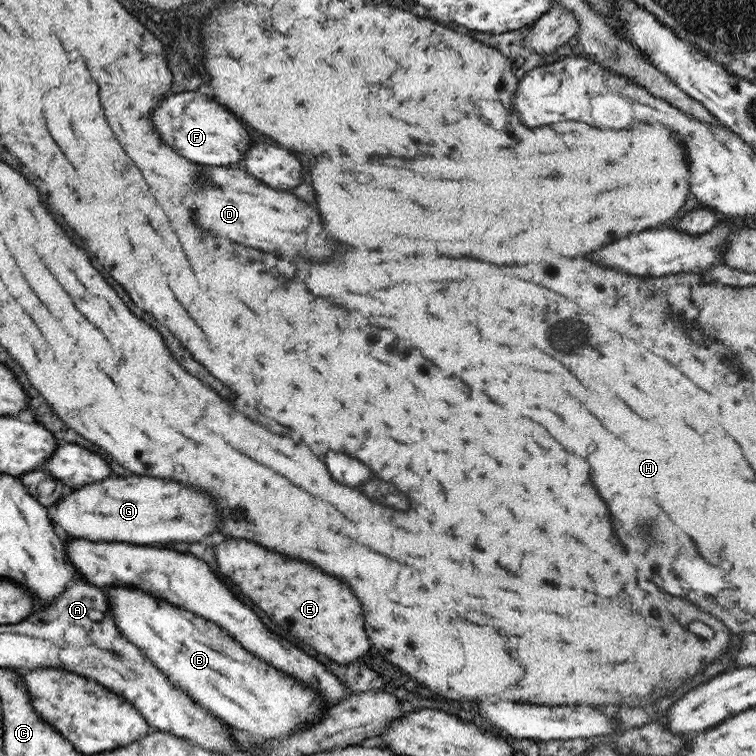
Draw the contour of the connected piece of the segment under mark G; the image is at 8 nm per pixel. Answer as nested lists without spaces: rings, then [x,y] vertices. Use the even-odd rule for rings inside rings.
[[[115,476],[97,480],[75,489],[68,488],[65,495],[53,504],[48,518],[52,524],[61,527],[66,538],[83,538],[89,542],[122,542],[129,544],[153,544],[153,542],[197,542],[201,536],[209,536],[215,526],[213,502],[187,486],[145,478],[145,476]]]

